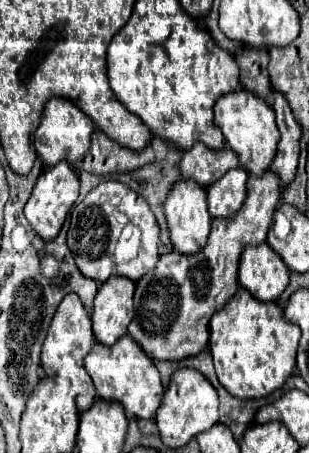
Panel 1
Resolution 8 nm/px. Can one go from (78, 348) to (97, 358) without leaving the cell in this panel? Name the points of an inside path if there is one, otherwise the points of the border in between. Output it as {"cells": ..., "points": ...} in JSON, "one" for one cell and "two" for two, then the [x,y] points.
{"cells":"two","points":[[96,342],[89,354],[87,354],[84,365],[95,385],[98,397]]}

